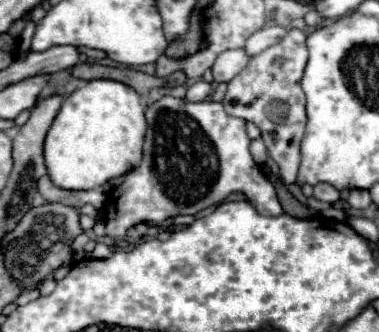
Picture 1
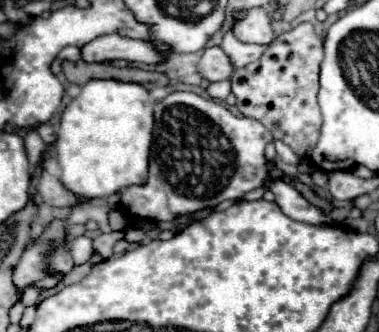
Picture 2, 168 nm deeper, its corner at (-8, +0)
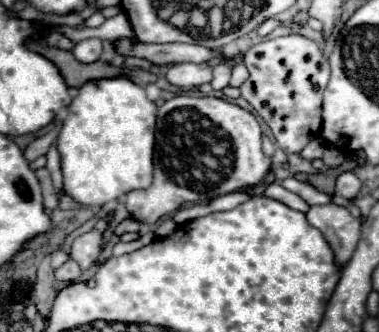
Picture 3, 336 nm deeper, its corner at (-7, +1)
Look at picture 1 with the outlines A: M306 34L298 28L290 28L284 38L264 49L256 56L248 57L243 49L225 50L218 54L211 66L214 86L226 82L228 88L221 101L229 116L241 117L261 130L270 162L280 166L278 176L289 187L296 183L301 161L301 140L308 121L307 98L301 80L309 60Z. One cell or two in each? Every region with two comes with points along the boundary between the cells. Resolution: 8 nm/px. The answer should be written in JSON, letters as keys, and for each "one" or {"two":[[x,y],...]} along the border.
{"A":{"two":[[249,57],[240,70],[226,82]]}}

